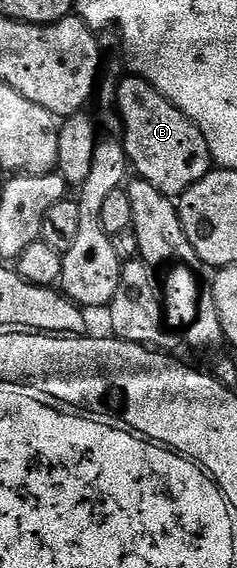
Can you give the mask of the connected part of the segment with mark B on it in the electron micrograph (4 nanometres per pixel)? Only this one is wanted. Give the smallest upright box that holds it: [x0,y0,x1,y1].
[118,75,212,198]

